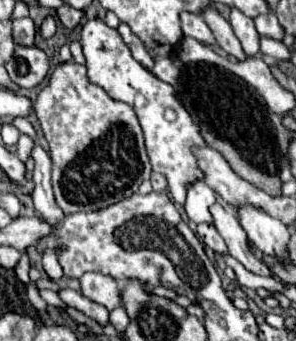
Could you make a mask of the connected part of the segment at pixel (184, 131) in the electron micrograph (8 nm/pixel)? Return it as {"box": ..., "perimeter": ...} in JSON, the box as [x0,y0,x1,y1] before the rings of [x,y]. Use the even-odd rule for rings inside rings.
{"box":[81,19,205,205],"perimeter":[[[91,19],[83,25],[81,31],[81,45],[83,55],[87,59],[87,77],[91,83],[103,87],[109,97],[115,101],[123,101],[133,107],[141,129],[145,133],[145,147],[153,165],[155,173],[161,173],[167,177],[169,193],[177,205],[185,205],[187,199],[187,187],[195,181],[203,181],[203,171],[199,171],[199,165],[195,163],[195,147],[205,147],[205,139],[199,131],[199,123],[195,115],[187,111],[183,101],[175,95],[175,89],[157,79],[149,69],[145,69],[139,61],[133,59],[131,49],[125,45],[123,37],[117,29],[107,27],[101,19]],[[173,109],[175,119],[169,121],[165,117],[165,111]]]}

